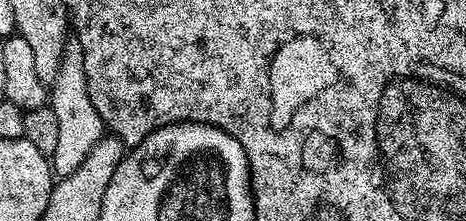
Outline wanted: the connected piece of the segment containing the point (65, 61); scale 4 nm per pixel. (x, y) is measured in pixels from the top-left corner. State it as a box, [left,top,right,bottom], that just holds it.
[48,39,104,178]

